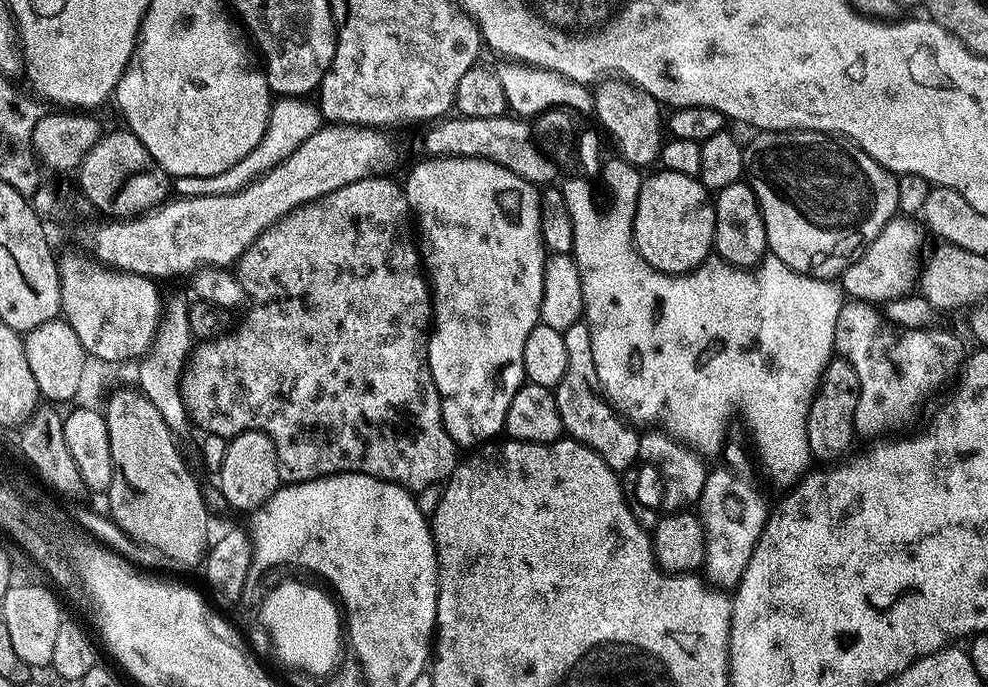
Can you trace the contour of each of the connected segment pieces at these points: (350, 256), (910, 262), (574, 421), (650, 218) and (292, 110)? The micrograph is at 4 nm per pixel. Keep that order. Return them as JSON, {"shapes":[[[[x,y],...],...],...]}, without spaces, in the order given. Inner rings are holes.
{"shapes":[[[[374,175],[367,180],[350,182],[350,186],[342,186],[342,190],[334,190],[318,200],[299,204],[280,219],[273,221],[240,255],[234,268],[234,275],[240,281],[245,297],[256,303],[252,308],[252,316],[260,324],[251,324],[244,320],[233,332],[225,331],[210,340],[197,343],[180,377],[180,394],[194,424],[204,428],[205,433],[227,438],[243,432],[265,432],[270,442],[274,442],[274,450],[280,463],[278,474],[284,484],[301,484],[323,476],[353,472],[388,480],[392,484],[401,484],[409,492],[419,494],[424,488],[447,481],[458,463],[458,446],[450,438],[442,420],[440,395],[428,365],[428,338],[430,325],[434,320],[434,309],[430,284],[422,271],[422,257],[414,239],[414,220],[410,215],[403,187],[392,180],[380,179],[384,178]]],[[[897,215],[881,232],[874,242],[842,274],[842,288],[849,297],[860,302],[871,302],[880,306],[890,300],[909,295],[917,287],[922,276],[922,256],[926,228],[919,219],[911,215]]],[[[581,322],[567,328],[564,331],[564,341],[566,342],[566,354],[568,355],[566,358],[566,374],[562,374],[562,382],[558,382],[558,386],[554,390],[558,402],[558,414],[564,423],[564,431],[571,439],[580,444],[585,444],[590,450],[594,450],[594,454],[598,454],[598,458],[602,458],[602,462],[606,462],[606,466],[610,466],[610,470],[623,474],[633,467],[632,463],[637,463],[640,460],[641,433],[629,421],[625,420],[598,391],[594,354],[590,346],[590,330],[587,323]]],[[[656,170],[653,176],[645,175],[638,190],[632,241],[636,243],[638,254],[642,254],[642,258],[646,258],[650,266],[654,266],[654,270],[662,270],[675,276],[692,271],[709,259],[716,242],[716,206],[713,197],[695,176],[663,170]]],[[[286,96],[277,99],[270,110],[270,118],[266,126],[266,134],[242,162],[230,166],[230,170],[222,170],[222,174],[210,174],[209,176],[178,176],[174,180],[174,192],[177,197],[187,198],[189,196],[225,196],[241,192],[248,185],[252,185],[256,180],[278,167],[284,160],[310,138],[322,126],[320,109],[315,103],[311,104],[311,99],[299,96]]]]}

